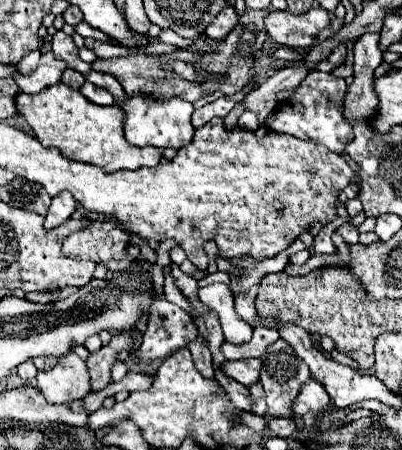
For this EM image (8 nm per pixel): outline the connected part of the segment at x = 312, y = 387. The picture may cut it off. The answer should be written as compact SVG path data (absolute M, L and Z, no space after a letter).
M311 377L305 381L305 385L301 385L291 411L293 415L305 415L307 411L313 411L315 417L321 417L329 411L329 395L325 393L323 385Z

